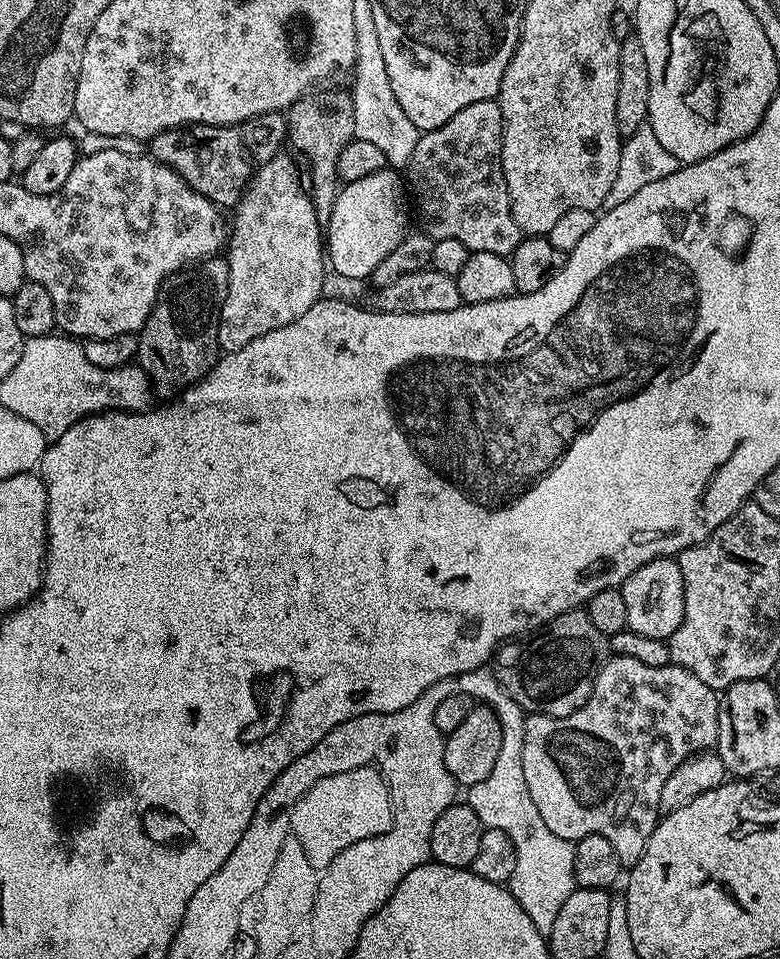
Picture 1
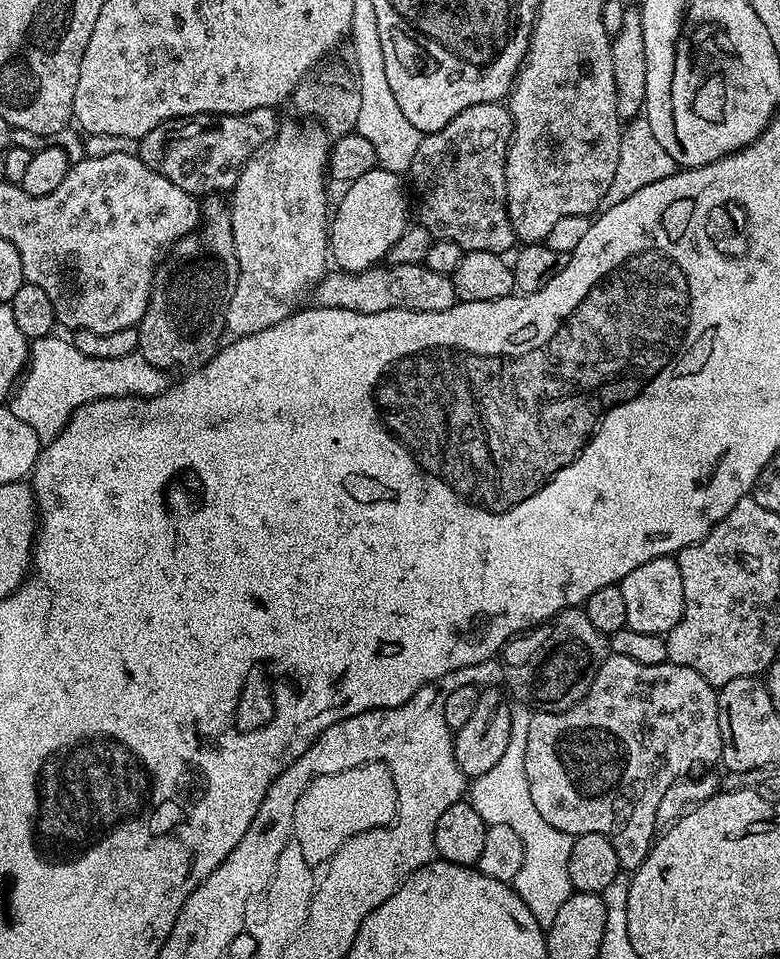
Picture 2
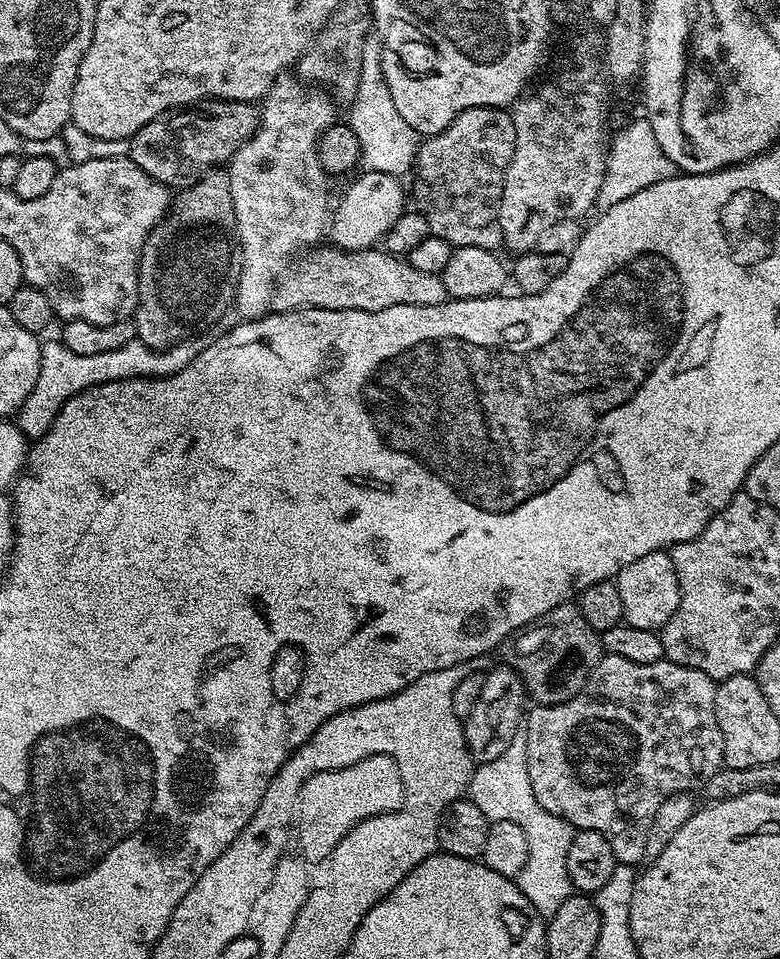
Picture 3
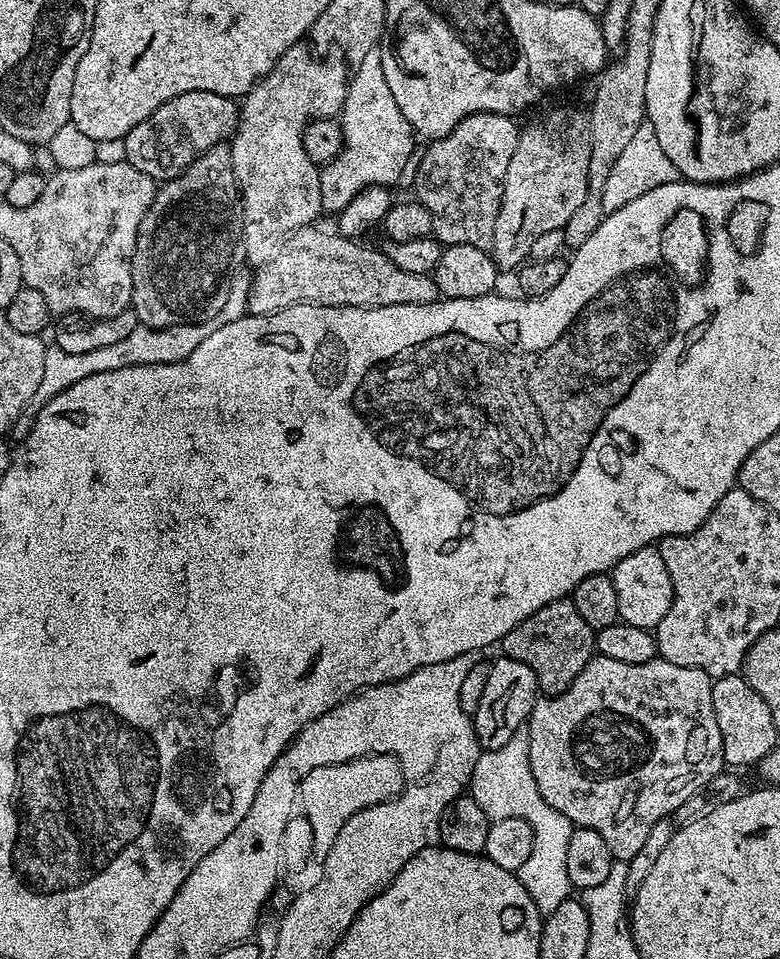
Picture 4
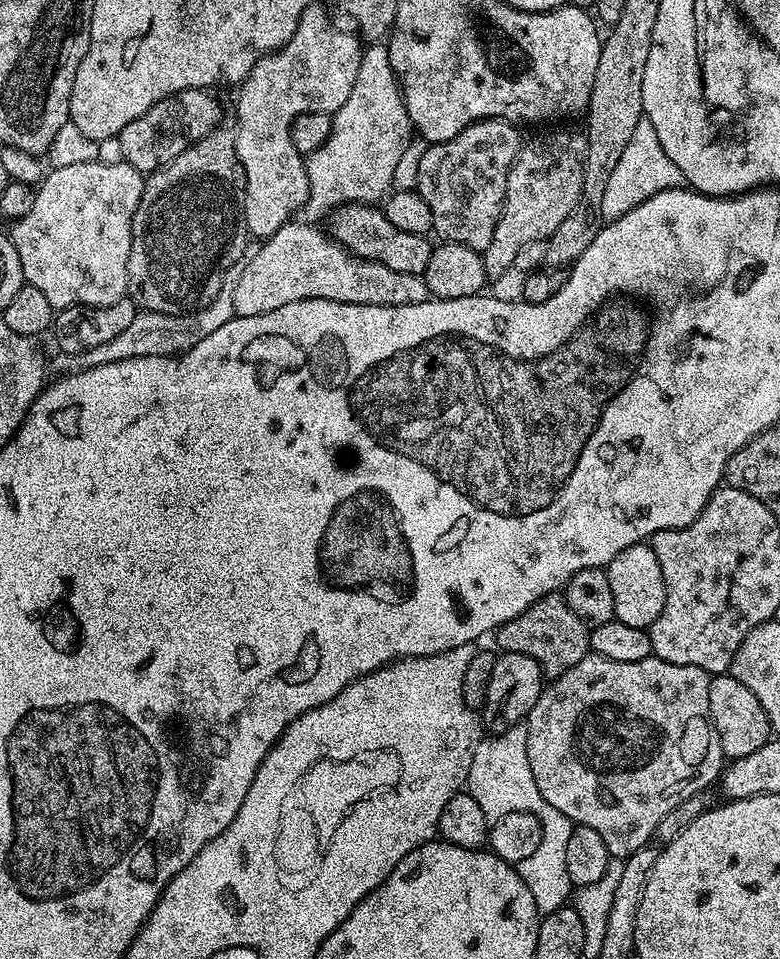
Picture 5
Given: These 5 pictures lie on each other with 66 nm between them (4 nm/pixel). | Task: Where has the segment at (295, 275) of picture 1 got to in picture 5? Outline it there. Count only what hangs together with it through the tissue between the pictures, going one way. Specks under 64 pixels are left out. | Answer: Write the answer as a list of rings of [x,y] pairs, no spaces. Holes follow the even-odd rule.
[[[314,2],[302,14],[290,42],[259,60],[239,85],[236,153],[244,171],[244,217],[253,237],[274,235],[308,202],[306,160],[294,146],[290,130],[293,120],[302,114],[335,113],[350,96],[362,57],[362,40],[349,32],[339,32],[327,10]]]

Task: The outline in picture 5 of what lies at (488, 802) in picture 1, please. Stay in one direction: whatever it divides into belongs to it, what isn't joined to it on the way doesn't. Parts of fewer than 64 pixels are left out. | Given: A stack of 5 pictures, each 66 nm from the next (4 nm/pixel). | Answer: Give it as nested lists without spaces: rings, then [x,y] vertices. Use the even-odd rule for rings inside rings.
[[[515,724],[510,730],[481,739],[480,745],[474,750],[474,762],[470,762],[470,774],[466,785],[467,792],[471,795],[476,792],[475,796],[480,796],[479,804],[484,804],[484,784],[504,784],[504,788],[508,788],[508,808],[534,814],[542,822],[540,846],[517,864],[516,869],[530,894],[534,895],[534,906],[541,914],[565,907],[570,891],[574,888],[566,865],[566,846],[570,843],[574,825],[570,818],[566,818],[566,814],[562,814],[562,810],[554,810],[554,806],[550,806],[550,802],[542,798],[542,790],[538,790],[534,782],[534,774],[530,774],[530,758],[526,758],[524,724]]]

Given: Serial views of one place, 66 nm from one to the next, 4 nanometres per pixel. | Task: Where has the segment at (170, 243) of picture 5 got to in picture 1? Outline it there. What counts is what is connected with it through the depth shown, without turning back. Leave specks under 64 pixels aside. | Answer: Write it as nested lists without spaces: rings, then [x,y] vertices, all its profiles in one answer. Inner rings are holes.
[[[209,258],[187,270],[172,273],[163,286],[156,299],[156,305],[152,307],[150,318],[144,323],[138,333],[140,345],[136,351],[139,367],[154,385],[157,397],[175,398],[181,391],[196,384],[208,373],[218,359],[221,351],[218,342],[218,326],[220,325],[220,311],[222,302],[228,293],[228,262],[224,258]]]

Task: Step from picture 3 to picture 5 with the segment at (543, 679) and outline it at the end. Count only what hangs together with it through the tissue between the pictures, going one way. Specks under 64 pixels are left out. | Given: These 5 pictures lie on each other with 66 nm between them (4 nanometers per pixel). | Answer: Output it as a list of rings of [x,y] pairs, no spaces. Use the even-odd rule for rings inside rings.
[[[553,594],[540,596],[534,606],[527,608],[518,618],[510,618],[510,622],[500,625],[494,633],[495,647],[500,652],[514,654],[530,654],[534,662],[544,671],[545,677],[555,678],[566,674],[570,666],[578,666],[582,658],[589,655],[588,646],[589,627],[570,610],[563,595]]]

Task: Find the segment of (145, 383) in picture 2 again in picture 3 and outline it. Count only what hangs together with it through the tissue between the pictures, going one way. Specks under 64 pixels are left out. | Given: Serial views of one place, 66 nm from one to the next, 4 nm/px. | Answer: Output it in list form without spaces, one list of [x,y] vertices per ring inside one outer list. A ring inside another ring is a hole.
[[[203,335],[183,340],[174,348],[157,350],[147,348],[141,340],[126,342],[126,346],[118,346],[118,350],[106,350],[106,354],[74,354],[66,345],[53,342],[45,343],[40,350],[38,366],[38,382],[34,382],[34,390],[22,402],[20,411],[16,413],[14,422],[19,426],[22,435],[35,442],[44,437],[52,429],[54,418],[62,410],[62,406],[79,392],[85,392],[106,382],[115,380],[131,380],[134,376],[173,376],[178,370],[186,370],[194,358],[203,350],[206,340]]]

